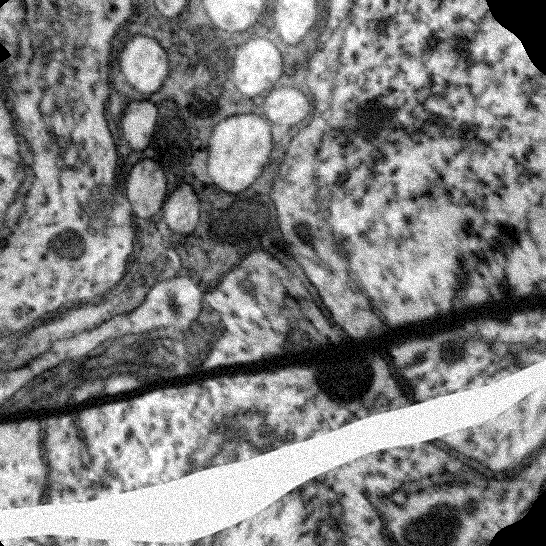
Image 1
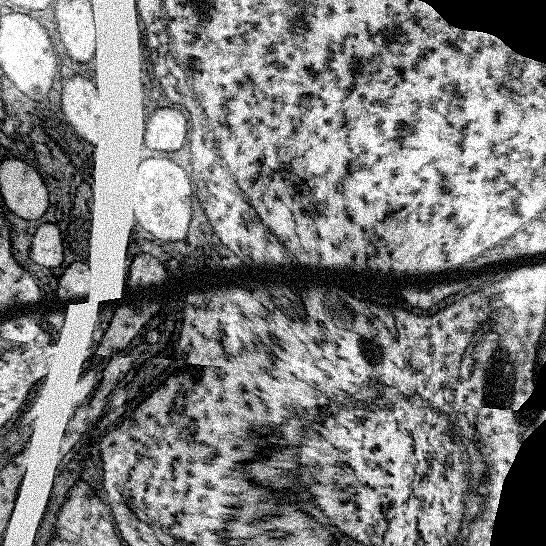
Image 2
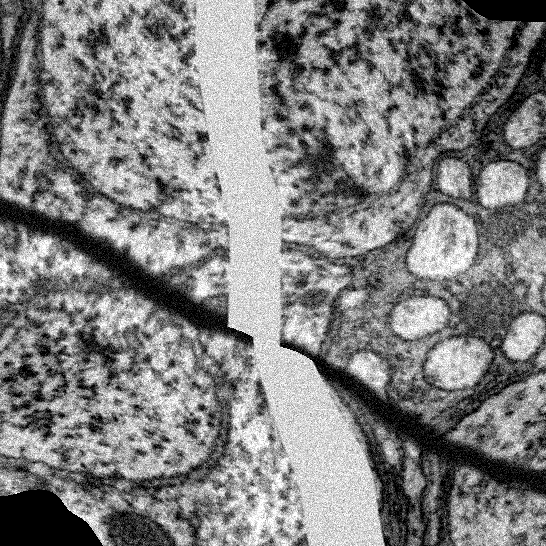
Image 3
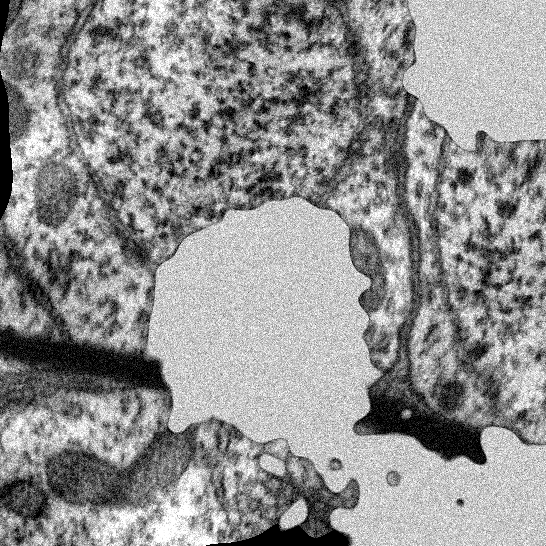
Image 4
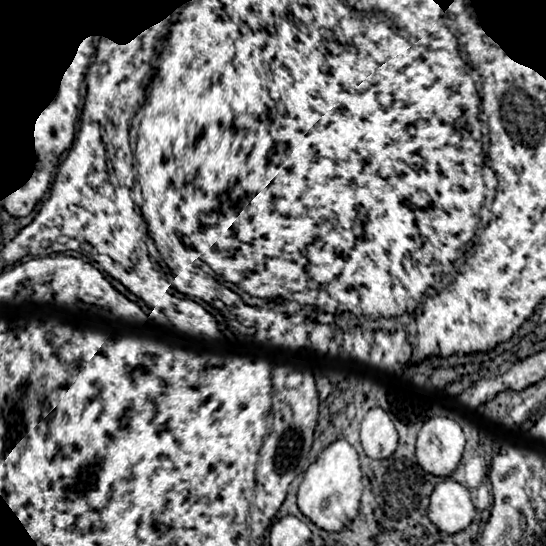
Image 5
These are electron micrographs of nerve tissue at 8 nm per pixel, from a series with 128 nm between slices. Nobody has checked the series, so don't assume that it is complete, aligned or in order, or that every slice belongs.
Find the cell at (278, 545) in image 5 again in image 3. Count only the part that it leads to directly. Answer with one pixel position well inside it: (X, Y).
(454, 177)

